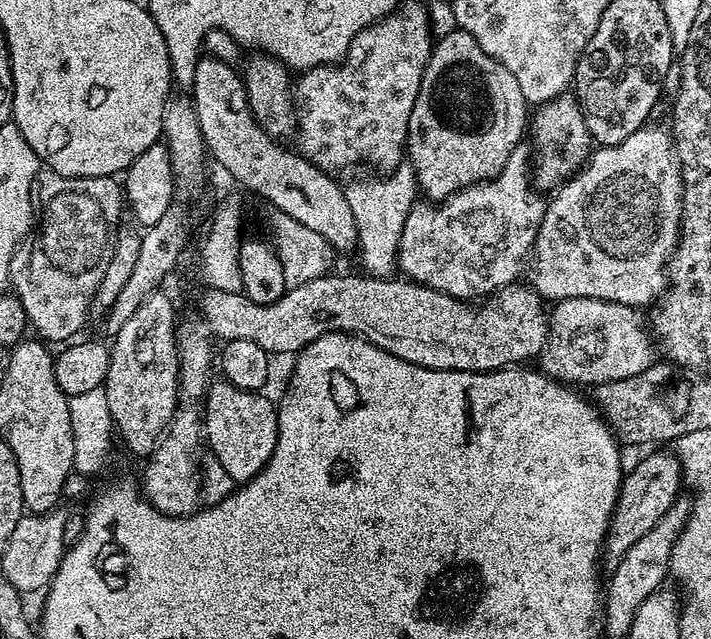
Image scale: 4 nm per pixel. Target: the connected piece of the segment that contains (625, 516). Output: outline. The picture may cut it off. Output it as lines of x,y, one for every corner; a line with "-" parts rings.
652,450
649,452
652,453
649,456
642,457
629,472
627,469
626,475
620,482
620,494
616,499
616,508
612,512
612,521
608,523
608,534
604,538
603,555
606,557
607,567
612,570
618,566
630,546
633,546
638,538
657,526
658,520
666,514
666,510
670,509
671,504
682,492
682,473
679,458
668,450

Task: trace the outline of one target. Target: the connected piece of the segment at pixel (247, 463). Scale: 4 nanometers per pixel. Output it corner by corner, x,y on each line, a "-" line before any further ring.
223,378
213,379
208,386
208,394
202,405
202,419
204,421
204,434
206,437
206,448
218,462
222,462
222,470
230,474
234,482
247,482
253,480
261,470
268,465
274,454
274,448
278,442
280,423
276,413
277,405
272,404
260,392
247,392

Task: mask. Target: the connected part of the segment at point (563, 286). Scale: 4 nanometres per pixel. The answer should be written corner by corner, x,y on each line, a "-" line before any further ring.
652,127
639,128
630,134
630,138
617,144
597,147
589,155
587,164
572,179
565,180
555,189
553,196
556,197
547,201
526,272
530,286
545,301
598,298
629,304
640,310
643,304
655,305
663,297
668,284
668,261
680,240
684,183
671,135
665,129
663,132

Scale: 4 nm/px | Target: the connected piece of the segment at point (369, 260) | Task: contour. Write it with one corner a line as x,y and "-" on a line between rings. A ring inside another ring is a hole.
402,162
392,173
380,174
375,178
377,180
356,180
344,188
344,193
358,226
358,257
364,267
361,269
367,275
388,278
398,268
402,230
413,204
417,203
418,185
416,172
407,162

